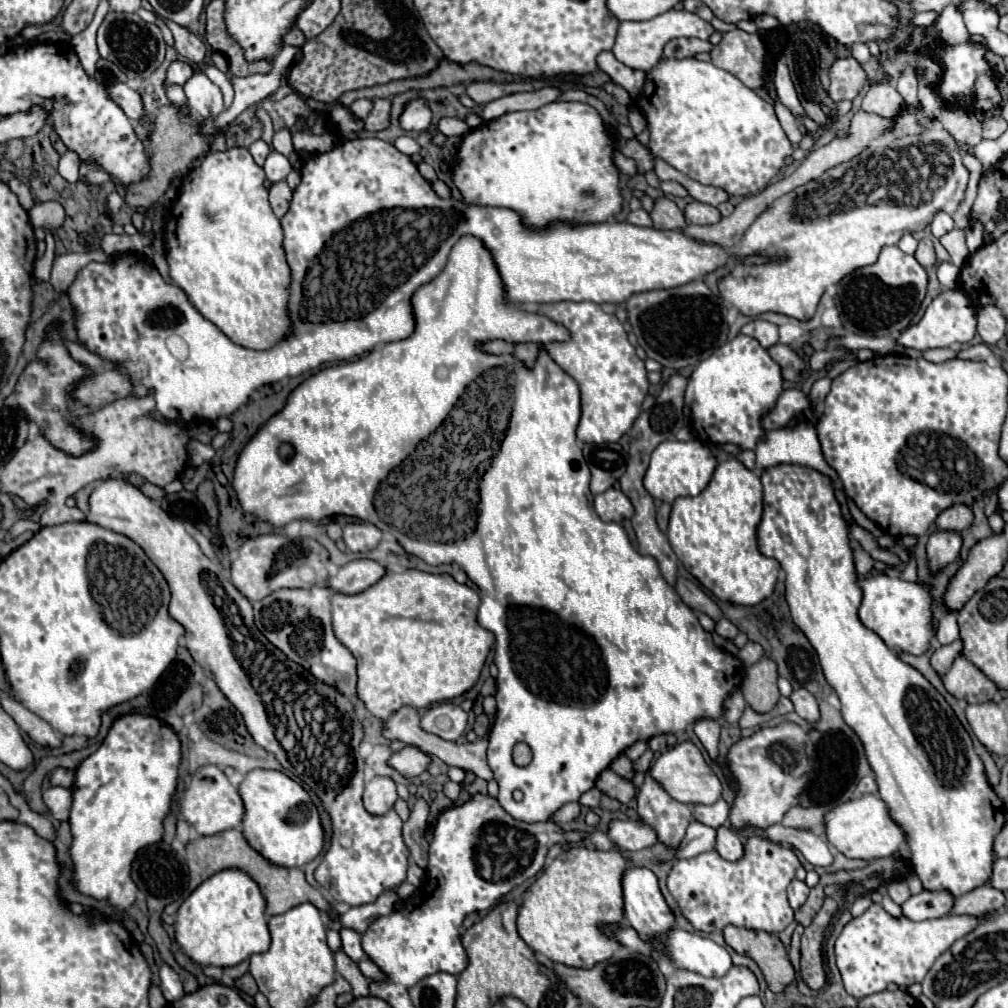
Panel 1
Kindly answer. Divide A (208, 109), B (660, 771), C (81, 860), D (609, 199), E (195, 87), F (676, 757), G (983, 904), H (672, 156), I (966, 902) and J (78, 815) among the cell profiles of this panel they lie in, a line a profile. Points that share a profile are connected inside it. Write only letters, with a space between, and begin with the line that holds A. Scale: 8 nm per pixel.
A E
B F
C J
D
G I
H

